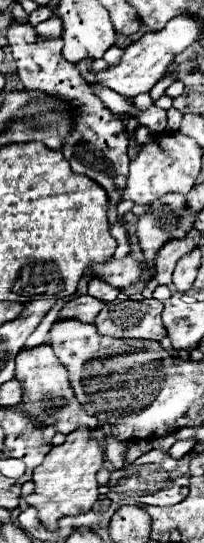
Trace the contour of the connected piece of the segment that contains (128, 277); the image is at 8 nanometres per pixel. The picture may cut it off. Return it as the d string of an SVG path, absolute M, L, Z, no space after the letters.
M128 254L122 260L108 260L104 264L88 264L84 274L90 278L104 280L104 282L112 284L114 288L122 290L122 288L128 288L130 284L134 284L142 276L142 266Z

